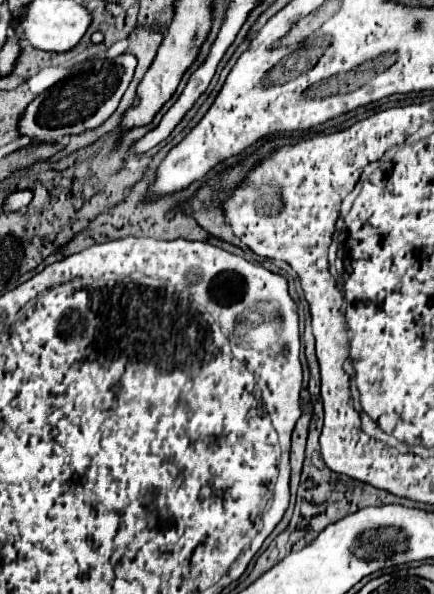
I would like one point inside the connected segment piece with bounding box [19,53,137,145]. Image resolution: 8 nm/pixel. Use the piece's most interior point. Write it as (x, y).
(84, 99)

